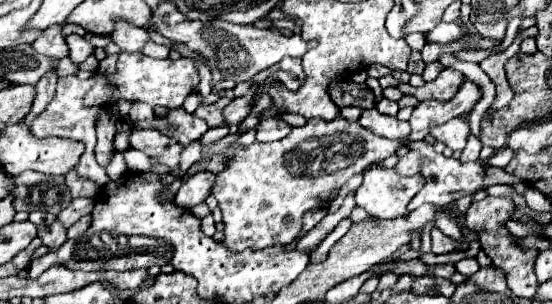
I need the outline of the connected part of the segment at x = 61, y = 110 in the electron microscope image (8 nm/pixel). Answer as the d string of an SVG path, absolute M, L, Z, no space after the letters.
M67 76L67 78L59 78L57 82L57 92L53 96L53 100L49 102L49 106L33 120L31 124L31 132L35 138L45 138L45 136L59 136L59 138L73 138L85 144L85 154L81 156L79 166L75 168L79 176L91 178L93 182L97 182L99 186L105 186L109 182L105 168L93 168L93 146L95 146L95 118L99 116L101 108L83 108L83 96L91 90L91 86L95 84L95 78L87 78L81 80L77 76Z

